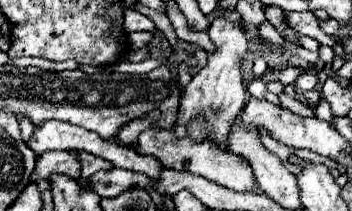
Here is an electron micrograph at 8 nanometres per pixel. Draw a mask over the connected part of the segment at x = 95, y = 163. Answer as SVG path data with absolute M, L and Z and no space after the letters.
M81 153L81 163L83 163L83 171L81 171L81 177L89 177L101 169L111 169L113 163L101 159L101 157L95 157L91 153Z

